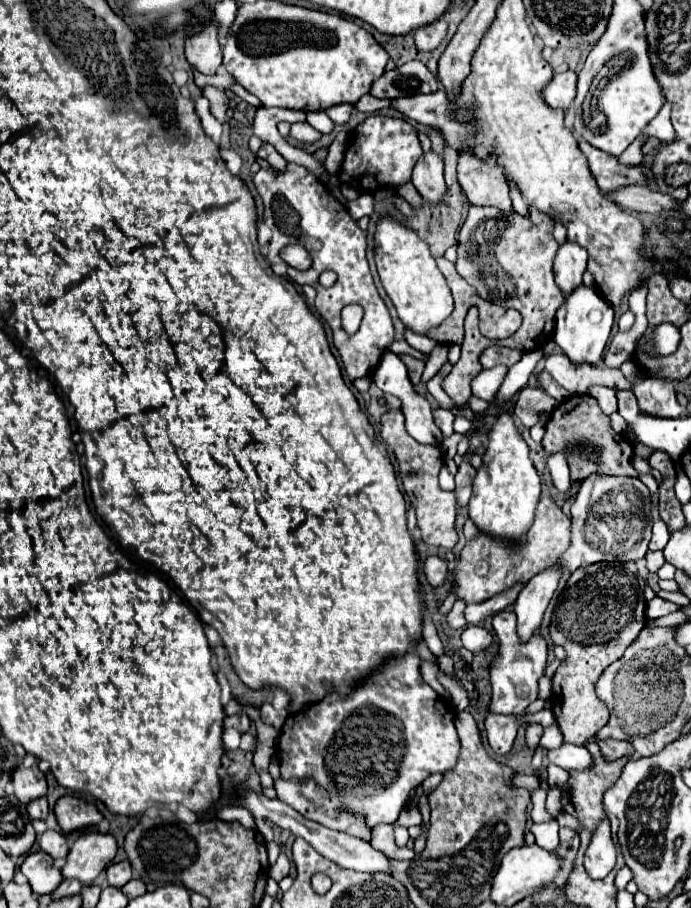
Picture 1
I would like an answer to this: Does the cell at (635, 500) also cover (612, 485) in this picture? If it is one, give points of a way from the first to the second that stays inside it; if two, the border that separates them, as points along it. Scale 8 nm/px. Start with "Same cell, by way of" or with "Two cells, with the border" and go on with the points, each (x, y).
Same cell, by way of (629, 492)

